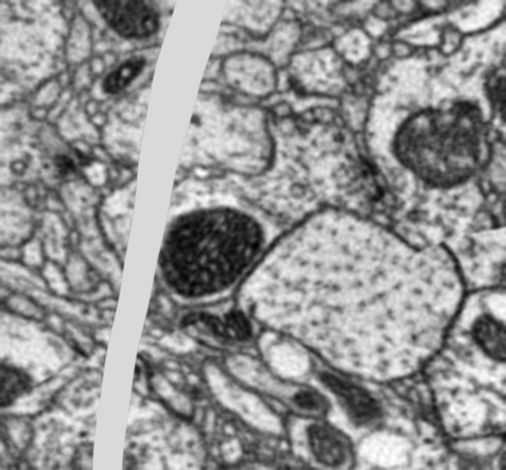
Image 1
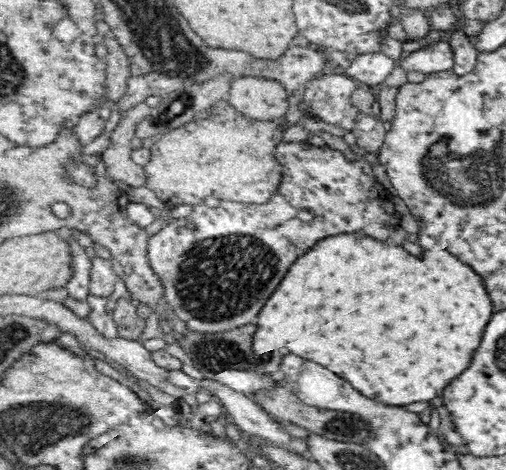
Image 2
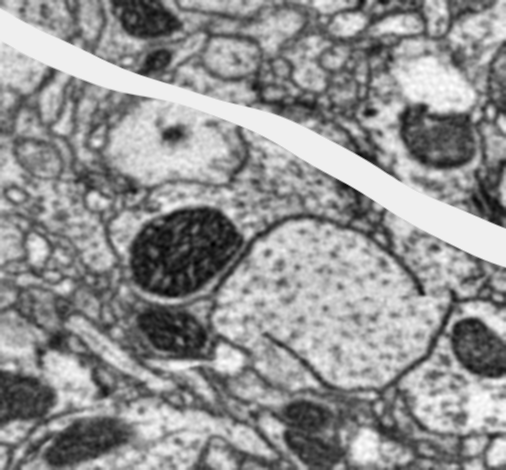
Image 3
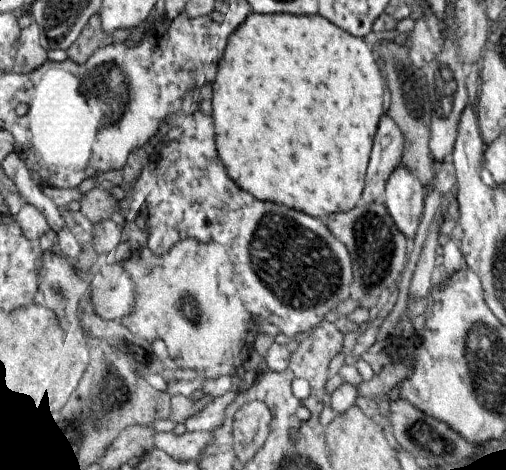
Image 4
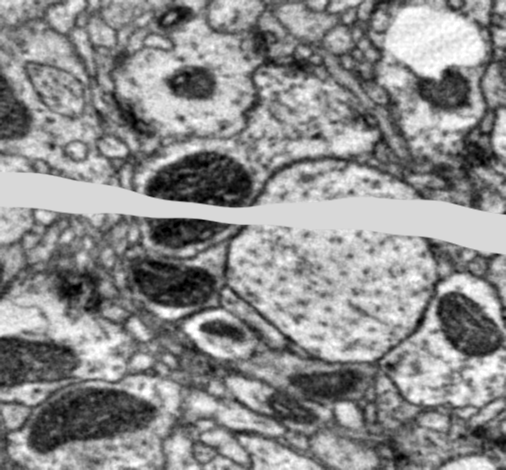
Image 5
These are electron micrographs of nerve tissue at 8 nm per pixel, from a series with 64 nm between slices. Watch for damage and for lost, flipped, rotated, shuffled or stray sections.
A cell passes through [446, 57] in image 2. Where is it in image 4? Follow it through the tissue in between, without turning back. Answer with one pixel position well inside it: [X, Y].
[13, 165]

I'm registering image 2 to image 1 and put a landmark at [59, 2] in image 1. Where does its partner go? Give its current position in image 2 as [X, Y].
[97, 42]

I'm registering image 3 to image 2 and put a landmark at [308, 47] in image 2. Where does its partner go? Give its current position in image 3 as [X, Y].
[284, 7]

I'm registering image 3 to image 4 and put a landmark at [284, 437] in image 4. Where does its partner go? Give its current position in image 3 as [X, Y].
[19, 186]

